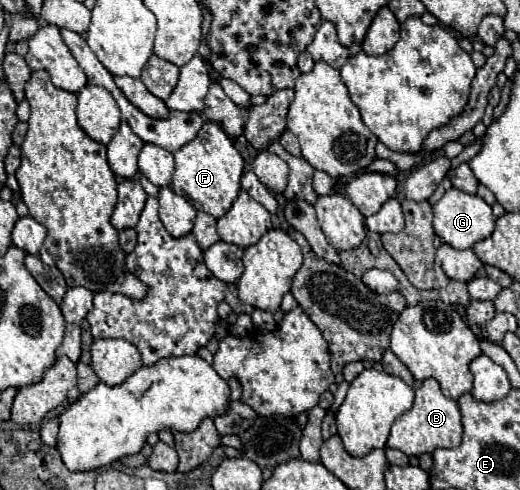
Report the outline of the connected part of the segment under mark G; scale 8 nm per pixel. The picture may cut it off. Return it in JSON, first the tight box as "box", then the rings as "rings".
{"box":[433,187,495,249],"rings":[[[455,187],[445,191],[445,195],[437,201],[437,205],[433,209],[435,209],[433,229],[453,249],[469,249],[477,241],[483,241],[483,239],[491,237],[491,233],[495,229],[495,219],[493,219],[491,207],[481,197],[463,193],[459,189],[455,189]]]}

